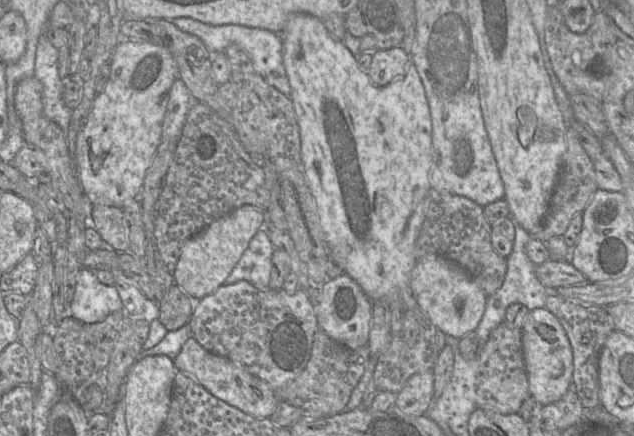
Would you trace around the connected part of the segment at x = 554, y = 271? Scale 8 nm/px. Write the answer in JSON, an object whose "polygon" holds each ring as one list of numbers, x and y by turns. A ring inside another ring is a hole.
{"polygon":[[547,260,536,265,535,272,540,283,547,289,591,283,568,260]]}

